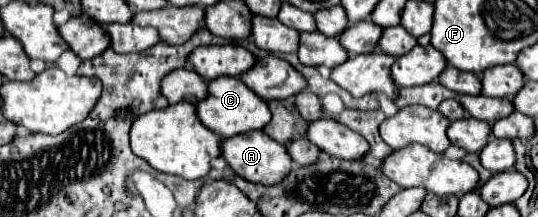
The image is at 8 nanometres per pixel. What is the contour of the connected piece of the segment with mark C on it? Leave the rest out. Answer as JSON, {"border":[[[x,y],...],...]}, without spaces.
{"border":[[[221,75],[213,81],[207,81],[207,97],[197,101],[195,109],[199,121],[219,137],[233,137],[239,133],[263,129],[271,119],[267,103],[257,97],[241,79],[229,75]]]}

